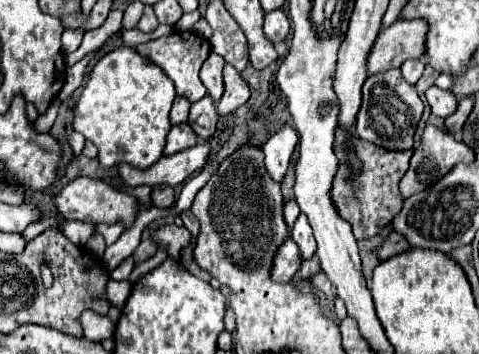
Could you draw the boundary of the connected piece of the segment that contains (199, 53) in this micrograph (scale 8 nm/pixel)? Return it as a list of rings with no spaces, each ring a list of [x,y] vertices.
[[[173,31],[173,33],[165,35],[165,37],[141,43],[135,49],[137,49],[139,55],[151,59],[155,65],[159,65],[165,71],[165,75],[173,81],[177,95],[187,97],[191,103],[205,97],[207,91],[205,91],[205,87],[203,87],[203,83],[199,79],[199,69],[201,69],[203,61],[207,59],[207,55],[211,53],[211,45],[209,45],[207,39],[199,37],[193,31]]]

